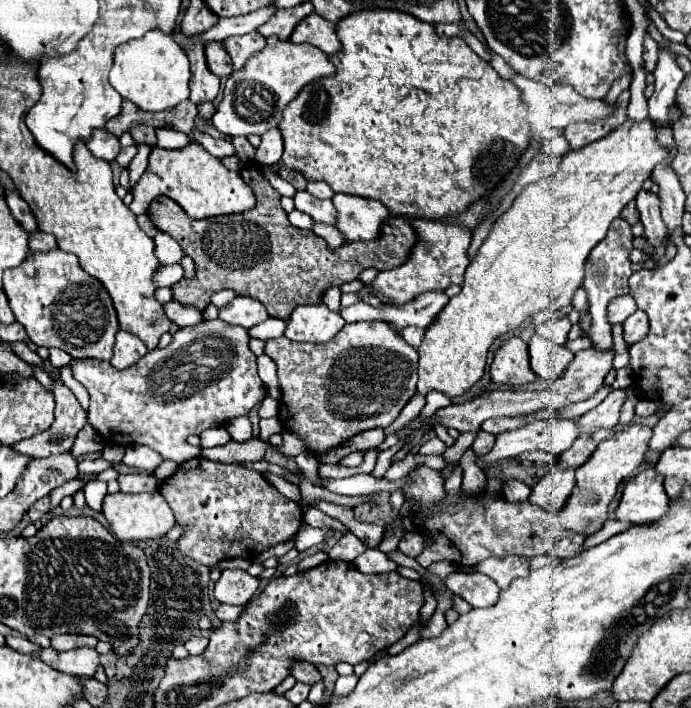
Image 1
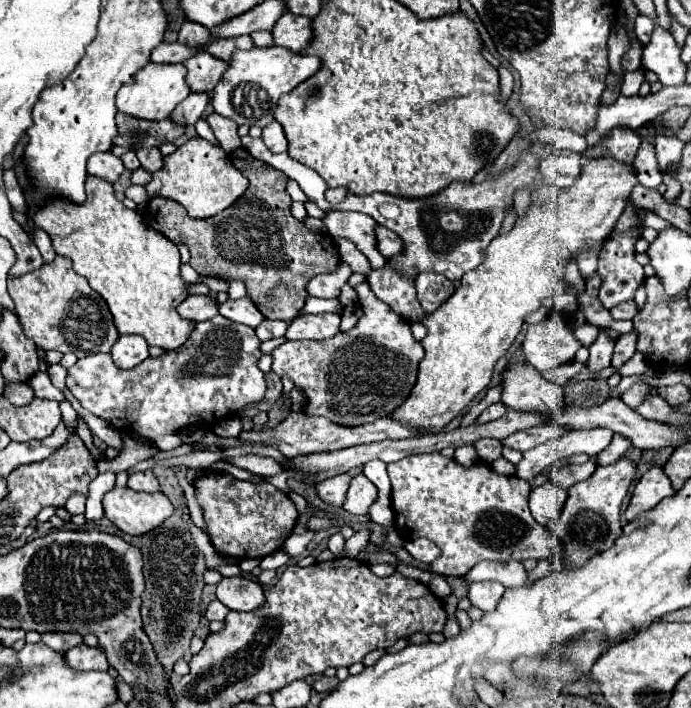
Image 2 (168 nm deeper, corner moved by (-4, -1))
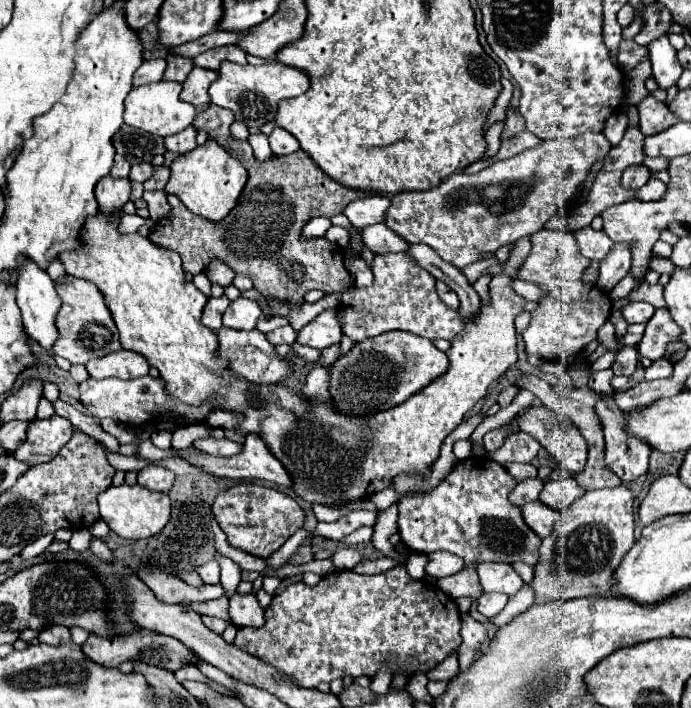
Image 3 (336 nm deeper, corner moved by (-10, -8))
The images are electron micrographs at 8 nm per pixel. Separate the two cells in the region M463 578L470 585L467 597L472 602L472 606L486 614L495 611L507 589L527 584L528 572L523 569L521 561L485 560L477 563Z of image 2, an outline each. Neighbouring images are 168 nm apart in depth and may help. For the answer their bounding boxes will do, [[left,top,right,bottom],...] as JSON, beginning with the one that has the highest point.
[[463,560,528,589],[467,581,507,613]]

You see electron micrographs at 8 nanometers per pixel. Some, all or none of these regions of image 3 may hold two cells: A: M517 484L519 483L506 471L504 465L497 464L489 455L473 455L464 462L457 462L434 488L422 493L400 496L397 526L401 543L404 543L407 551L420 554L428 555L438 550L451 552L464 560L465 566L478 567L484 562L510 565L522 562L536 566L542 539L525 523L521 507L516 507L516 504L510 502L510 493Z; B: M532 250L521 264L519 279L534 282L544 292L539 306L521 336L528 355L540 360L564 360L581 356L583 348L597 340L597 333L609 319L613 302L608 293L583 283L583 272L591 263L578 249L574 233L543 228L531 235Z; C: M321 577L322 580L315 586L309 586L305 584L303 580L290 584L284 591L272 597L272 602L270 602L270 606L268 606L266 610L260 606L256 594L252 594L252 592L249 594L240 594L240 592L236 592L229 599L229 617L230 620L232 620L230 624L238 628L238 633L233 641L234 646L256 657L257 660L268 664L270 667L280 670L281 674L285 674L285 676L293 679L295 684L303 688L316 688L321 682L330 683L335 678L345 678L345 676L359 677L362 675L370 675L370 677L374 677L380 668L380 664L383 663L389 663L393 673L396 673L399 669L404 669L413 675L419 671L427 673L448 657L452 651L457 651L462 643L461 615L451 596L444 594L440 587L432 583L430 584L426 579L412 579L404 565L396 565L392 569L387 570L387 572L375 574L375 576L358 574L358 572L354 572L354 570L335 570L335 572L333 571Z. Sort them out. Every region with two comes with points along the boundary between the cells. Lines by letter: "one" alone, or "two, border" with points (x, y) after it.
A: one
B: one
C: two, border (265, 610), (264, 622), (261, 625), (244, 625), (238, 628)

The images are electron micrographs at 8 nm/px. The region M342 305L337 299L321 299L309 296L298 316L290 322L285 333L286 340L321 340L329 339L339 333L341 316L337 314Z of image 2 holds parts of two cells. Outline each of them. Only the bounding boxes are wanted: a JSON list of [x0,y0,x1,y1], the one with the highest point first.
[[298,296,342,316],[285,313,341,340]]

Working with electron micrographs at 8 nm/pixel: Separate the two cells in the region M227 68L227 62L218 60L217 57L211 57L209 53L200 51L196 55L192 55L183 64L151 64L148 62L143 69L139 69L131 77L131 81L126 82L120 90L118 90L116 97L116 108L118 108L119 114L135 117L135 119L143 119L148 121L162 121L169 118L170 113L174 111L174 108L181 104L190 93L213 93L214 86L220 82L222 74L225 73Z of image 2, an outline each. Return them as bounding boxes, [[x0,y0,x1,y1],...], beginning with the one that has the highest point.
[[183,51,227,93],[115,62,190,121]]

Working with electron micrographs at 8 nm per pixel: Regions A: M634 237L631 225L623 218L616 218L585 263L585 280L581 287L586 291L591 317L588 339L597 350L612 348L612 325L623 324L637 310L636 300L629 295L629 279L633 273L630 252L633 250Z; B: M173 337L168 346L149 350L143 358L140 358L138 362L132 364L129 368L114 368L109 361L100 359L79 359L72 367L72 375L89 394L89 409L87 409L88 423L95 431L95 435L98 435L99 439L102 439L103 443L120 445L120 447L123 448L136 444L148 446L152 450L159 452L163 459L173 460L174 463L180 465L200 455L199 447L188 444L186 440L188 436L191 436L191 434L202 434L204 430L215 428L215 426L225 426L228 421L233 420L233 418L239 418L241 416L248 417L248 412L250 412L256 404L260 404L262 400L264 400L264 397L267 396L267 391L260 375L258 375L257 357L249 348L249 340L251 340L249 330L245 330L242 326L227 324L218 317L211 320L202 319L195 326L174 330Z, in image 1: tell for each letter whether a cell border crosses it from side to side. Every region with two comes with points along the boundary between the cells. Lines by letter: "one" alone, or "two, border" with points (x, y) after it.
A: two, border (628, 294), (617, 295), (607, 304), (606, 319), (611, 325)
B: one

